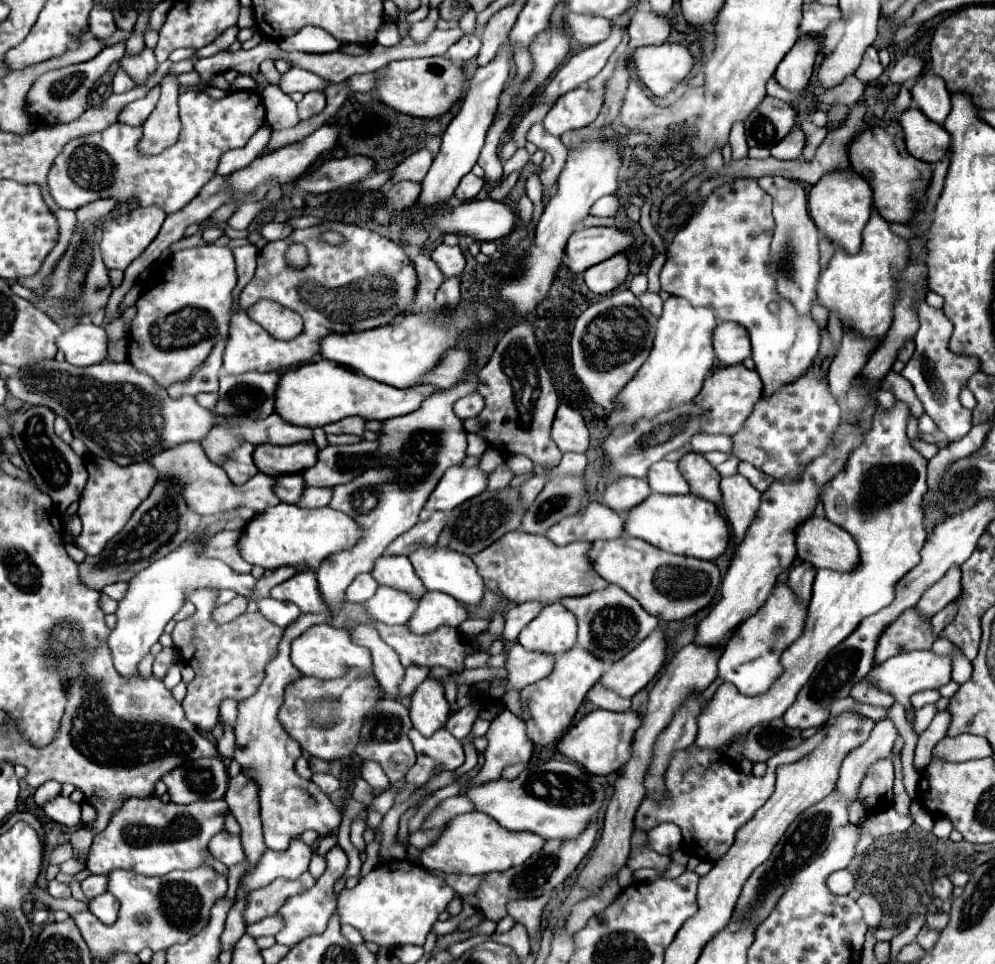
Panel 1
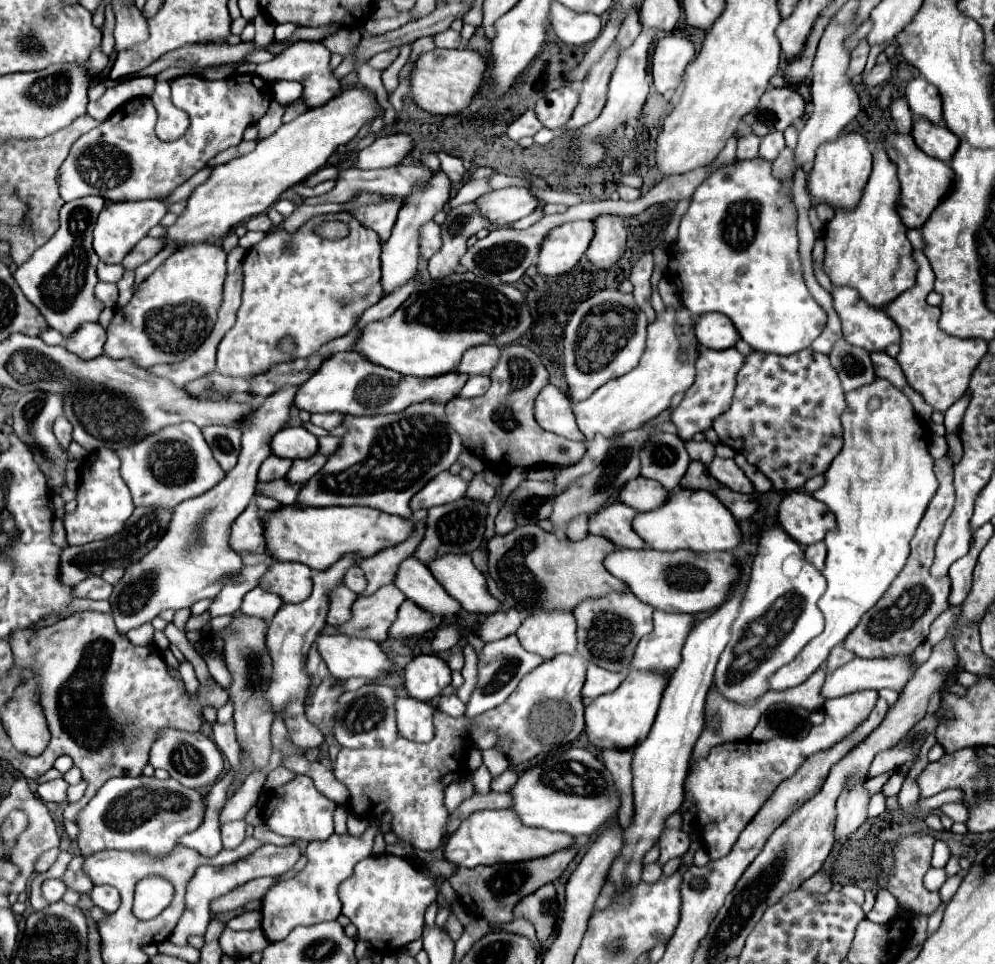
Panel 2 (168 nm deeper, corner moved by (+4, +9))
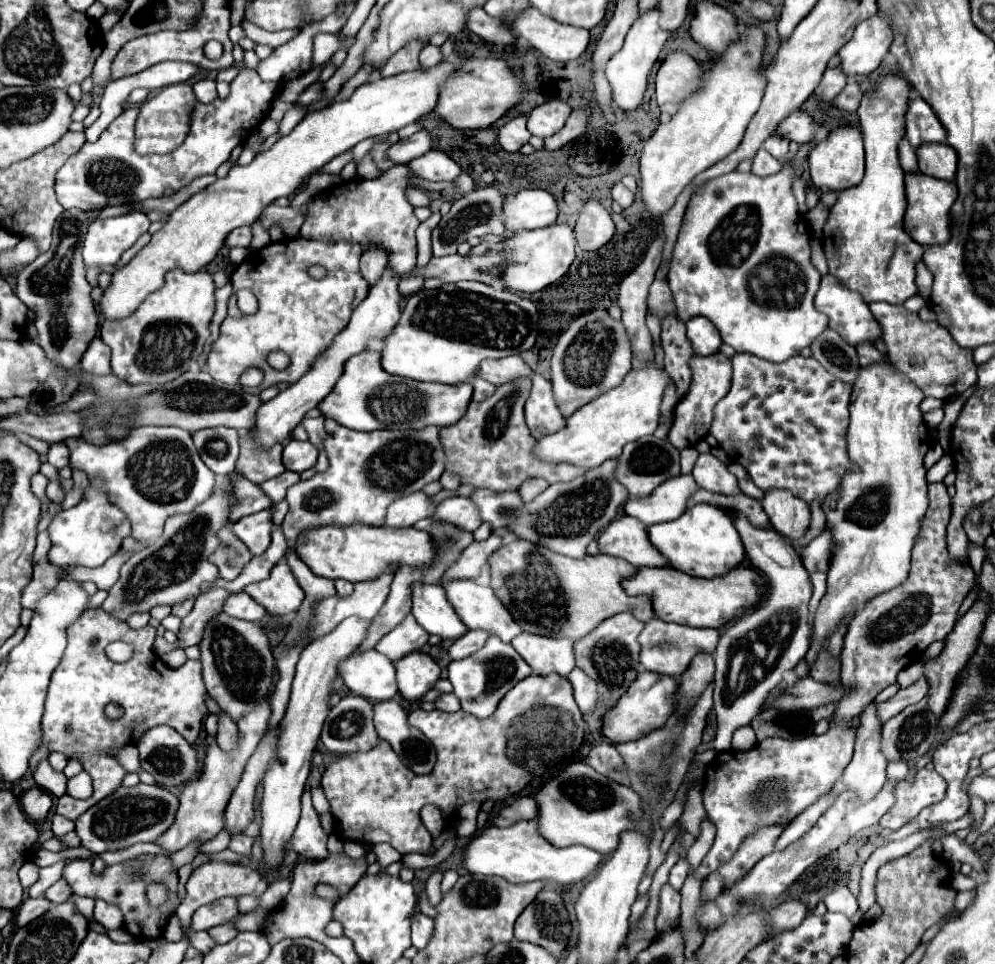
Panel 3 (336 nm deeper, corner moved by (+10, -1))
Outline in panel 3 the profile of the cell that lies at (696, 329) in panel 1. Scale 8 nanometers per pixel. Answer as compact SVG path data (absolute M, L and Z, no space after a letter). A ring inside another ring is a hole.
M648 363L642 369L632 369L618 387L610 389L570 415L562 431L540 439L536 443L536 455L548 463L566 461L584 469L598 467L606 459L618 457L626 443L654 433L660 417L660 403L668 385L670 377L656 363Z

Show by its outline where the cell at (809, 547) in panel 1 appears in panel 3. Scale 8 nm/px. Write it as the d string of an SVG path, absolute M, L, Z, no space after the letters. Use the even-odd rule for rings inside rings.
M776 489L768 491L762 499L762 507L770 517L770 525L790 541L798 541L810 527L808 505L794 497L790 491Z

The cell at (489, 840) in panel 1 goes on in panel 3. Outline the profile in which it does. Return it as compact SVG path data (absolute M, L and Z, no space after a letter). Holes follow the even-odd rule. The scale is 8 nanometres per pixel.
M516 821L510 827L486 827L478 831L470 843L460 853L460 867L468 873L482 873L482 875L498 875L508 879L510 883L528 883L536 879L554 881L560 885L568 885L588 877L602 861L602 855L582 847L554 847L544 837L536 835L534 821Z

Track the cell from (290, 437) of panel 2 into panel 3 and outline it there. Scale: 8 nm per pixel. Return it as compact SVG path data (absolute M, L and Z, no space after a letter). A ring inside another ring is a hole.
M290 439L282 453L284 467L290 471L296 471L296 473L302 473L302 471L314 467L316 459L318 459L318 449L310 441Z

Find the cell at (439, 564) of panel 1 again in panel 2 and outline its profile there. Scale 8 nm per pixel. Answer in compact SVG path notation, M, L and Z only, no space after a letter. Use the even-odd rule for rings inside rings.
M444 555L434 559L428 567L466 611L482 615L504 611L504 605L486 589L486 579L480 569L474 567L470 555Z

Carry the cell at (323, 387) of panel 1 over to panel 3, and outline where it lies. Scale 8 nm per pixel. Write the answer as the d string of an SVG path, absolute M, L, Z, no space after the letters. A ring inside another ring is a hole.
M362 351L344 363L344 371L318 409L326 419L332 419L348 429L374 431L374 429L424 429L428 425L444 427L452 425L464 415L472 399L470 383L440 385L440 383L416 383L412 379L400 379L388 375L380 367L378 351Z

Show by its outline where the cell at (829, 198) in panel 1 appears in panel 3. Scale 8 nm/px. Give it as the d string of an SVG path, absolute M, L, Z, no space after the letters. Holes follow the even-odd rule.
M838 127L834 129L824 141L820 141L812 151L810 151L810 157L808 157L808 163L812 165L810 169L810 179L812 179L812 185L816 189L828 189L828 191L844 191L844 189L850 189L854 185L858 185L864 177L864 147L862 147L862 133L856 129L856 127Z

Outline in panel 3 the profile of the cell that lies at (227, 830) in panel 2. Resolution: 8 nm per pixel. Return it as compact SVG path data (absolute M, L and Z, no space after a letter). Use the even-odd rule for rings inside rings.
M238 833L238 835L234 835L232 839L230 839L230 845L228 845L228 849L232 849L234 853L242 853L242 855L250 855L250 847L252 847L252 837L246 837L246 835L242 835L242 833Z

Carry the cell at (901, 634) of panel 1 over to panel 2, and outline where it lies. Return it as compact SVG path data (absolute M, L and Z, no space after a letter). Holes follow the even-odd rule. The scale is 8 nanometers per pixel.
M948 451L942 459L934 463L934 473L940 483L934 499L930 501L926 515L912 539L912 553L908 557L906 567L902 573L894 579L890 589L882 595L878 605L874 609L866 611L862 621L856 625L854 633L850 633L844 639L844 649L852 651L854 655L862 659L870 657L894 657L894 655L910 655L920 643L926 641L928 629L932 621L944 613L950 603L950 577L930 577L930 565L934 559L934 547L936 541L942 533L944 521L950 517L954 509L954 485L952 485L952 473L954 473L954 463L952 463L952 453Z

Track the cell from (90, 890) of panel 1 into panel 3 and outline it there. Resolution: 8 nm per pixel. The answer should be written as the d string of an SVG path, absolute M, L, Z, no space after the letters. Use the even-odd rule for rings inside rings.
M64 879L56 881L46 893L44 897L48 897L52 903L64 903L64 901L70 901L70 895L72 895L72 889L68 887L68 883Z

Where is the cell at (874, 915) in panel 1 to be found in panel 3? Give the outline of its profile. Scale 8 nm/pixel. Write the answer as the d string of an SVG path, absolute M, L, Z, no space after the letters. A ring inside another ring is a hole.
M838 885L832 893L828 893L824 897L824 903L828 907L828 911L836 911L836 913L844 913L846 917L852 917L858 911L858 903L856 897L850 893L848 887Z

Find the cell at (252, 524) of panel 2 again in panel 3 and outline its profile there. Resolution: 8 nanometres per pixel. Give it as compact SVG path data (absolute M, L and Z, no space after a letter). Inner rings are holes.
M270 509L252 513L248 517L242 517L240 521L232 523L232 533L250 549L252 555L262 555L270 545Z

